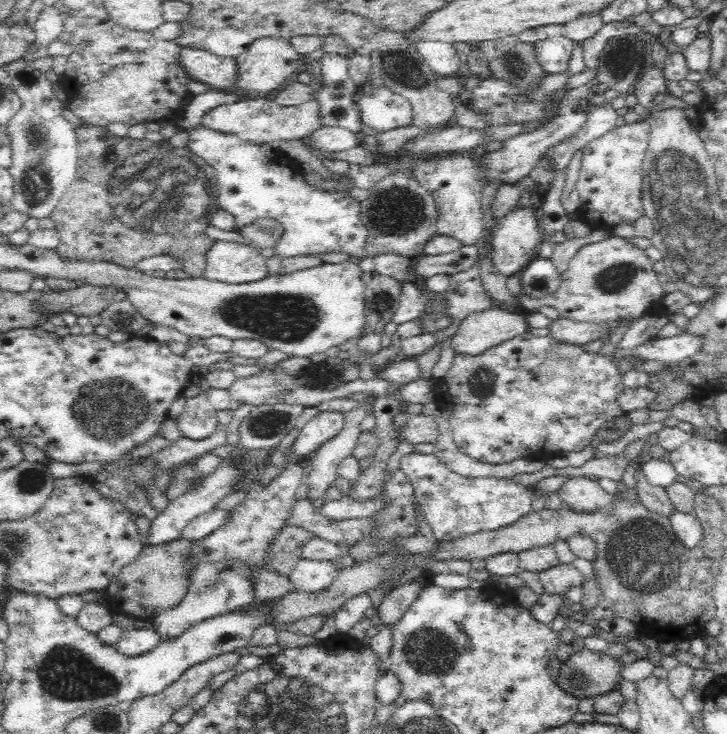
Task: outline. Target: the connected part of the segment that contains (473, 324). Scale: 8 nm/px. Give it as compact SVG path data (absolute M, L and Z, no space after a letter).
M500 306L468 314L459 326L451 342L455 354L476 356L485 350L529 331L526 316Z

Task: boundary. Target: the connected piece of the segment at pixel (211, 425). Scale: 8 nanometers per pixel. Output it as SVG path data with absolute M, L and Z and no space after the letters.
M201 392L187 399L183 413L177 418L177 425L184 437L202 440L220 428L216 412L207 399L207 393Z

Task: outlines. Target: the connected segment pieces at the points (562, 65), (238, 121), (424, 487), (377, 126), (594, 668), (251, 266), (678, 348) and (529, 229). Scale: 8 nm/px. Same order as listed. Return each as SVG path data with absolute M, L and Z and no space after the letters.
M565 35L536 42L536 57L538 63L544 67L544 72L554 74L567 70L573 54L573 46L573 41Z
M265 96L242 97L233 104L220 104L204 112L200 125L210 130L236 134L242 141L274 144L278 140L302 139L323 128L323 115L316 98L299 106L279 106Z
M410 453L400 456L400 470L411 482L416 501L420 503L420 507L424 511L424 515L426 515L426 521L434 531L434 537L438 541L452 542L452 540L468 536L468 534L476 534L484 530L498 530L516 523L520 518L531 512L534 497L532 497L532 493L528 488L514 484L511 479L464 478L450 471L432 453Z
M386 86L375 87L371 97L358 92L356 100L362 126L375 135L412 124L412 107L408 100Z
M586 648L561 664L560 688L577 699L592 698L618 691L622 682L624 662L605 652L592 652Z
M214 241L205 257L203 277L235 285L256 282L268 277L266 258L242 243Z
M682 332L674 337L654 337L630 351L629 356L643 362L674 365L692 356L702 344L699 336Z
M519 204L501 219L497 219L496 230L492 233L494 267L507 277L514 273L520 274L525 266L534 260L536 246L543 243L541 225L536 210L532 207L522 207Z

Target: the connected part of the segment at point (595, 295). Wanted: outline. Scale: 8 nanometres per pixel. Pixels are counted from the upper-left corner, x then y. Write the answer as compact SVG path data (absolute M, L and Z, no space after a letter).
M608 235L599 241L584 243L584 246L581 246L568 268L561 273L560 284L552 294L538 298L521 291L516 297L519 306L528 311L538 311L541 306L551 306L559 312L560 317L574 321L604 321L615 328L616 320L621 318L629 318L633 321L638 317L648 315L654 302L659 302L664 295L663 286L654 268L654 261L650 259L645 250L632 243L630 239Z

